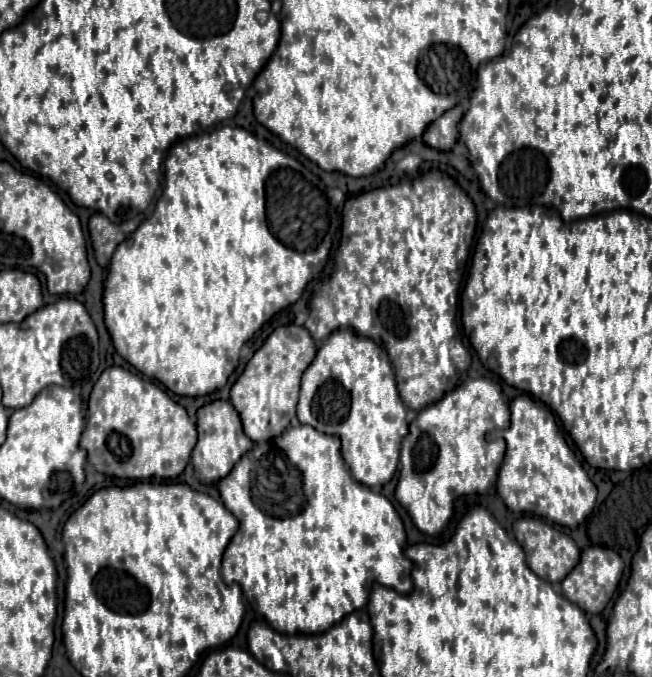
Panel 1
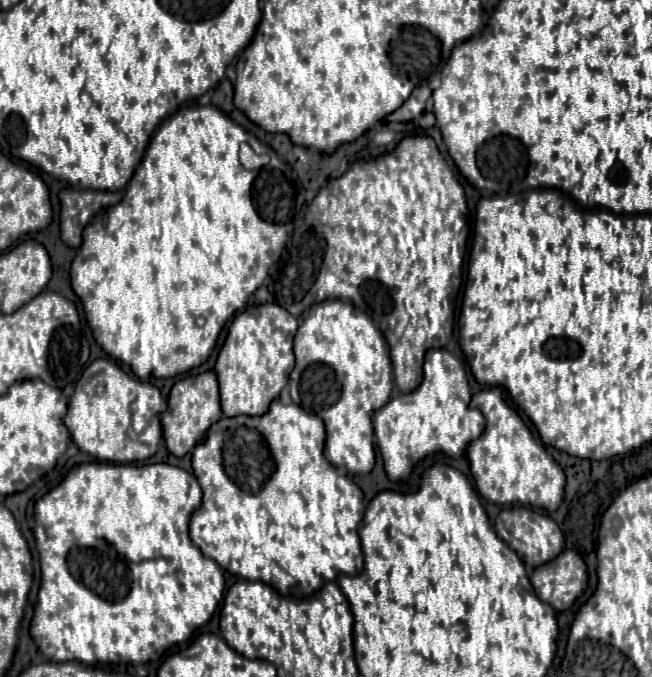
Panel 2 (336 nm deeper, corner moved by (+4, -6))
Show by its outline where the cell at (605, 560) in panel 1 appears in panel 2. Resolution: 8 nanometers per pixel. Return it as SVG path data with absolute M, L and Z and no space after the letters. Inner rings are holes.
M564 550L556 560L536 568L534 574L530 576L530 582L534 586L536 596L540 596L540 600L552 604L554 610L562 612L562 610L568 610L584 594L584 590L588 586L588 568L578 552Z

